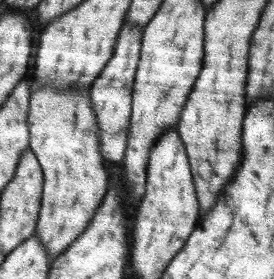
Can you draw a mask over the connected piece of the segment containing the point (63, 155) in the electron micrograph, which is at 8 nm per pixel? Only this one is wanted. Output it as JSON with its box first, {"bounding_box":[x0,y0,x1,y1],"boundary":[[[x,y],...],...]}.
{"bounding_box":[30,87,109,262],"boundary":[[[41,87],[31,95],[30,148],[38,157],[44,174],[42,214],[39,216],[37,235],[43,247],[46,248],[51,262],[63,254],[63,251],[67,250],[67,247],[87,230],[87,226],[90,226],[91,219],[95,216],[95,211],[102,206],[107,194],[107,186],[109,186],[109,174],[107,174],[101,140],[99,140],[99,124],[89,92],[90,89]]]}

